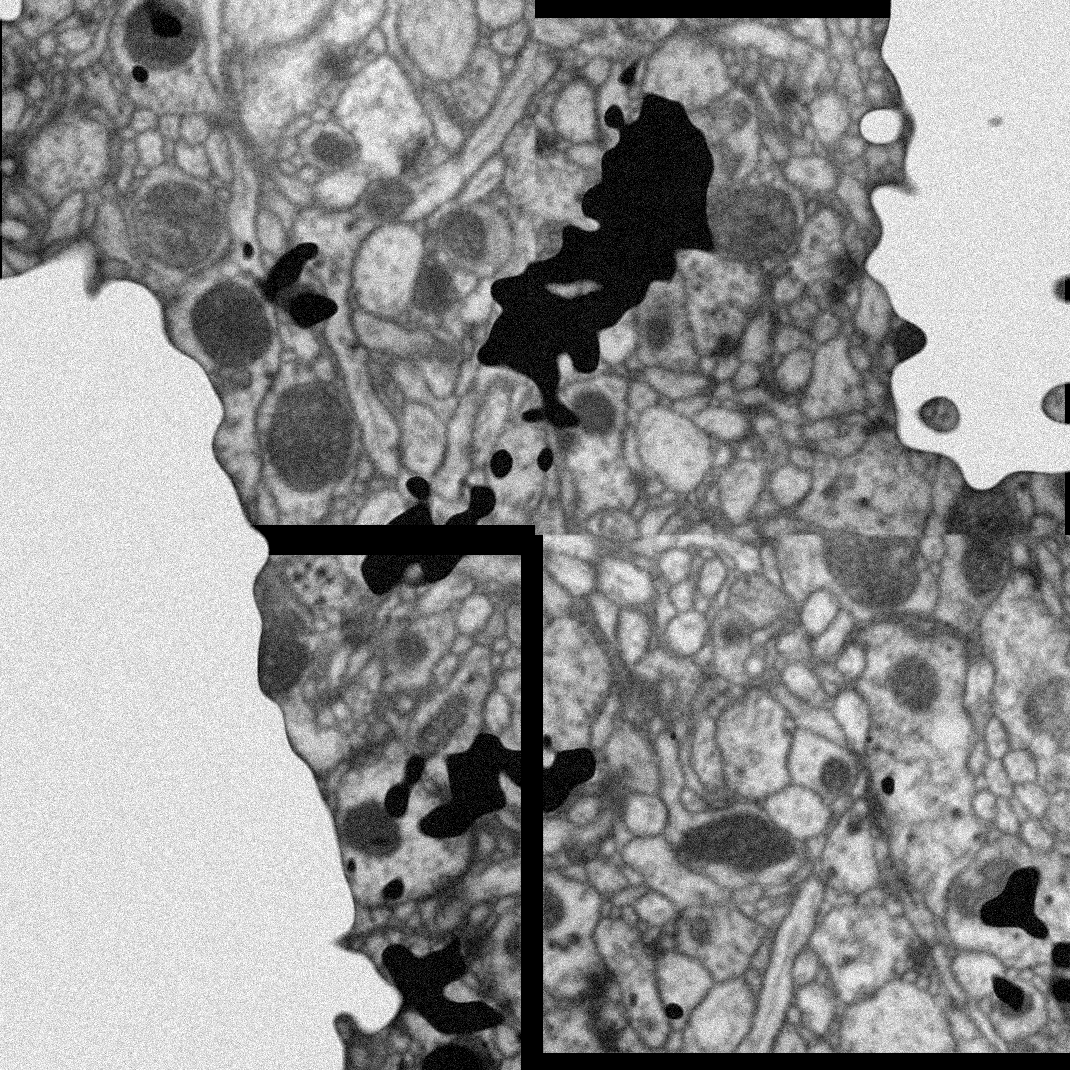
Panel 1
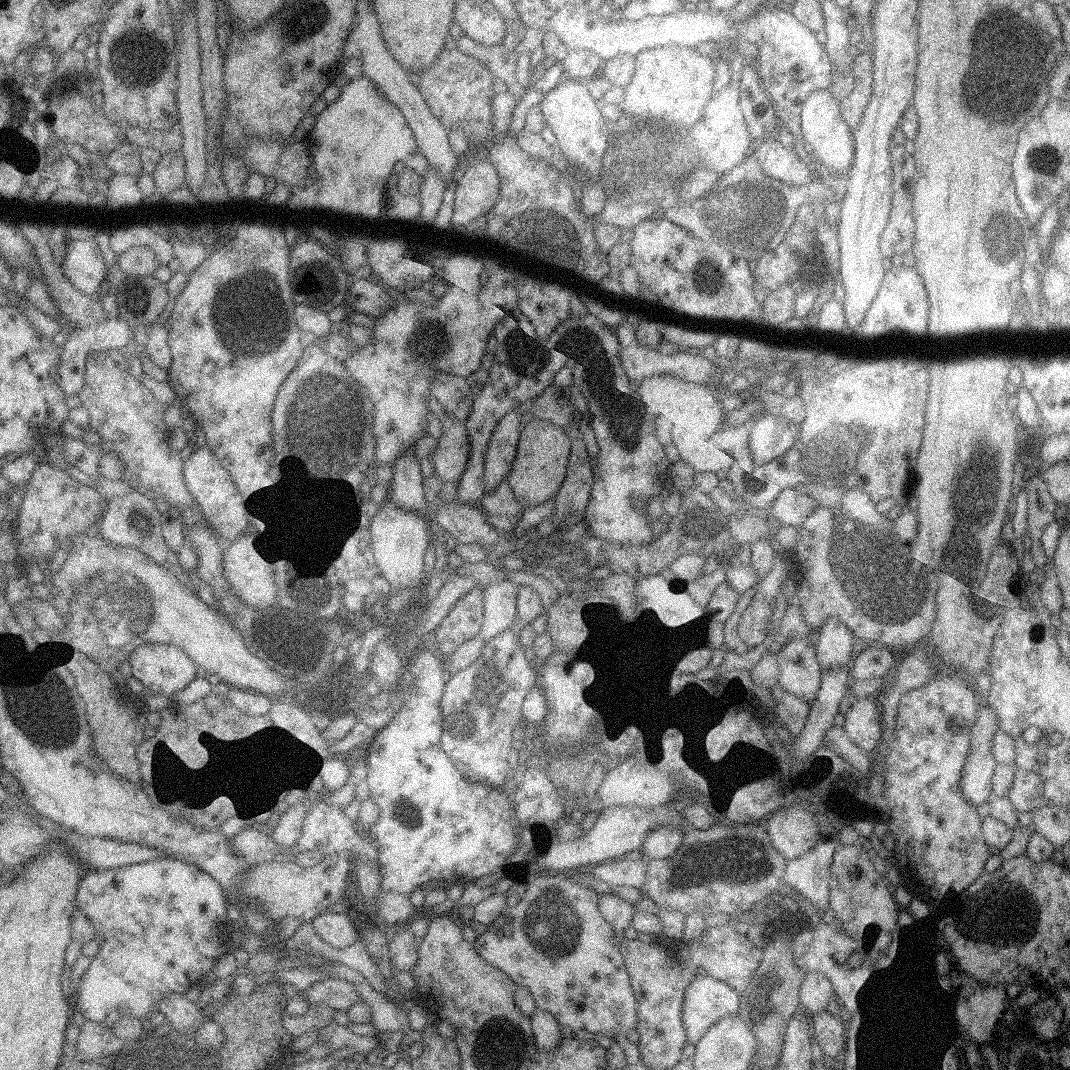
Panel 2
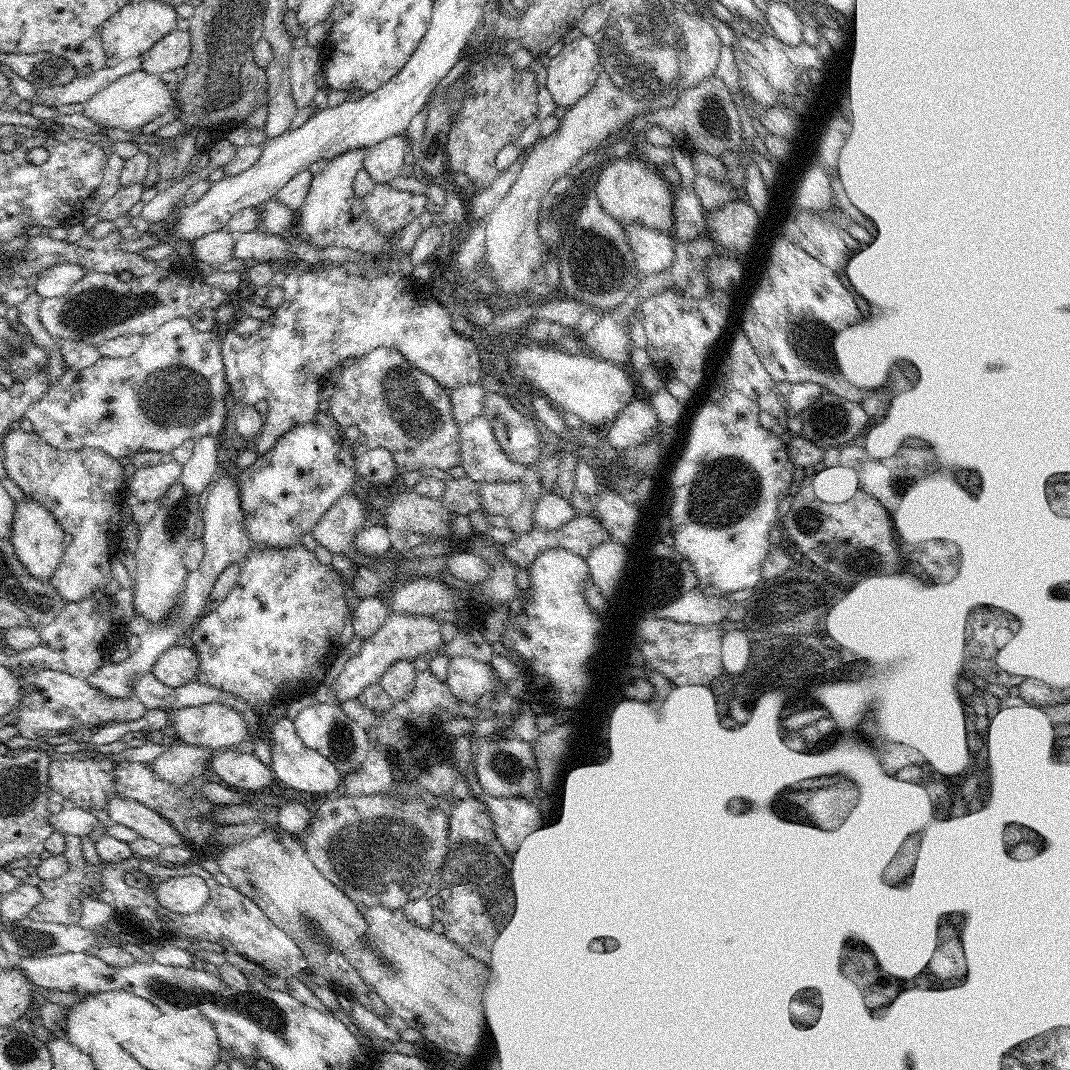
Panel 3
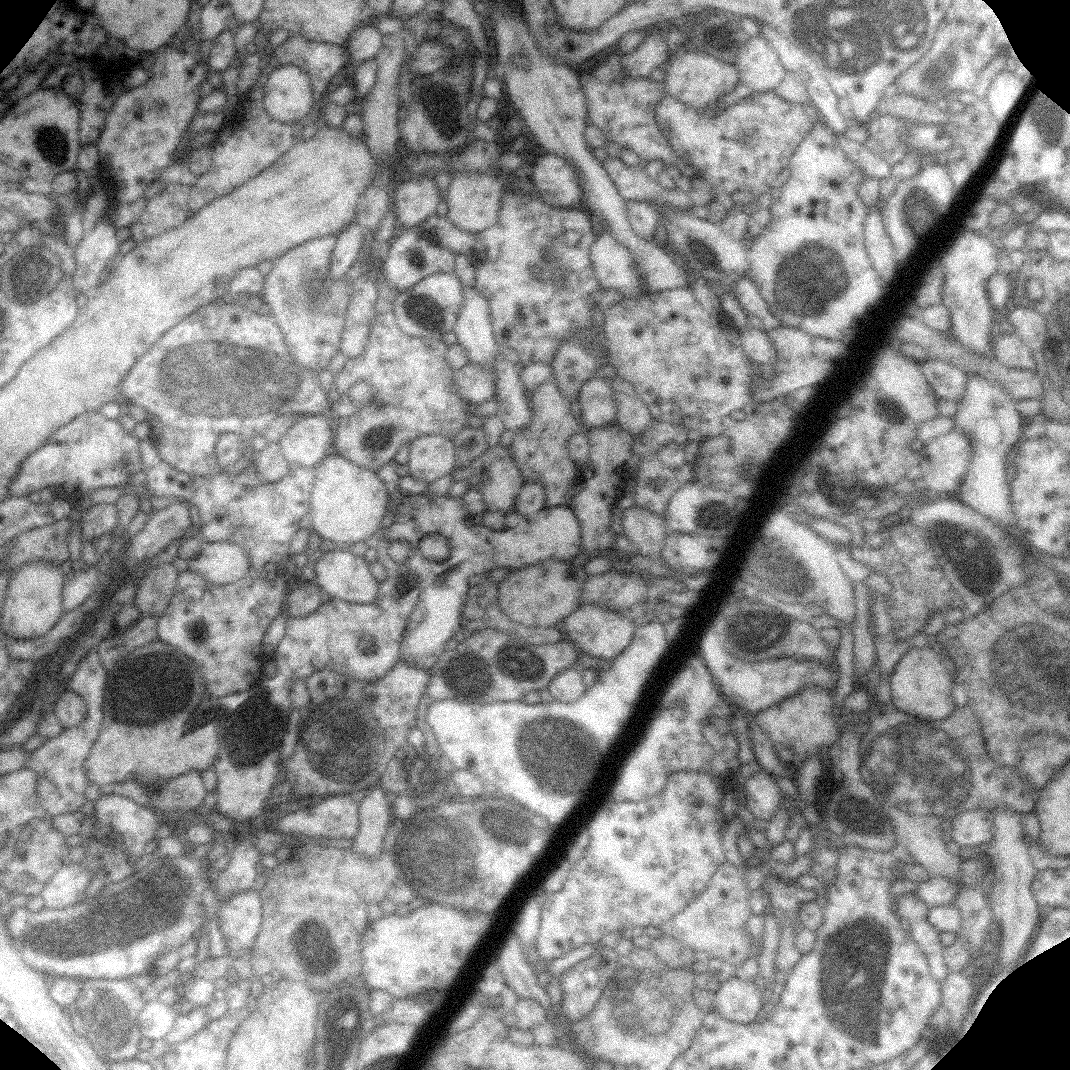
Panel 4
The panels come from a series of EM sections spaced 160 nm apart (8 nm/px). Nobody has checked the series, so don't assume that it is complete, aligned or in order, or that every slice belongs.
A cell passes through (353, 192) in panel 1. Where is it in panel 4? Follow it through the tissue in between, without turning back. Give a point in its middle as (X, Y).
(444, 945)

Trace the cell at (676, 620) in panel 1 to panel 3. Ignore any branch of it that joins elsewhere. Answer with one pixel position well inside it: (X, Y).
(369, 615)

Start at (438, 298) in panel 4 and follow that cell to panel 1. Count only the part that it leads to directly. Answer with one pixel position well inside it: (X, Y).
(798, 679)

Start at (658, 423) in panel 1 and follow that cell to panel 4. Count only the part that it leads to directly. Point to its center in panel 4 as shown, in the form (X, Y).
(348, 502)

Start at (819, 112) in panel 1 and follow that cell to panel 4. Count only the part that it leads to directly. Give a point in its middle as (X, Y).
(32, 607)

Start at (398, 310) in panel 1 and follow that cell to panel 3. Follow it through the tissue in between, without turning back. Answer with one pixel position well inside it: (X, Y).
(842, 526)

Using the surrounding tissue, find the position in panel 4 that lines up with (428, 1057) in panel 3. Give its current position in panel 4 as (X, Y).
(117, 239)

